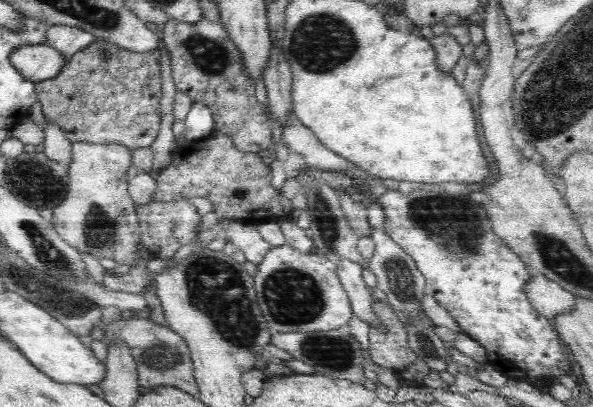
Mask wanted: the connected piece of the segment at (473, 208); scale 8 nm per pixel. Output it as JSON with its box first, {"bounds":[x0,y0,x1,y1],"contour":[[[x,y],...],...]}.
{"bounds":[380,191,572,385],"contour":[[[388,191],[380,197],[380,205],[386,211],[385,232],[413,257],[416,267],[425,277],[425,293],[450,313],[466,335],[486,349],[486,364],[506,374],[508,379],[520,379],[538,385],[544,385],[548,379],[556,379],[562,373],[570,373],[572,365],[566,359],[562,345],[558,345],[559,335],[552,329],[550,321],[530,304],[524,291],[534,273],[501,237],[494,235],[496,232],[486,209],[470,201],[466,195],[452,197],[430,191],[412,193],[410,197],[402,195],[400,191]]]}

